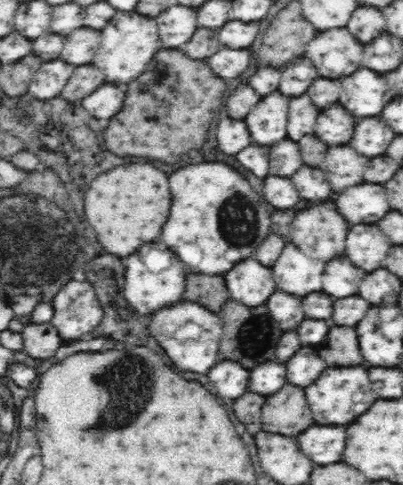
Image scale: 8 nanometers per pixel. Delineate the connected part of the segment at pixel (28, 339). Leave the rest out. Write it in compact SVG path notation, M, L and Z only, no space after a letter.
M51 323L25 325L20 335L23 338L23 350L35 359L47 360L58 355L66 342Z

